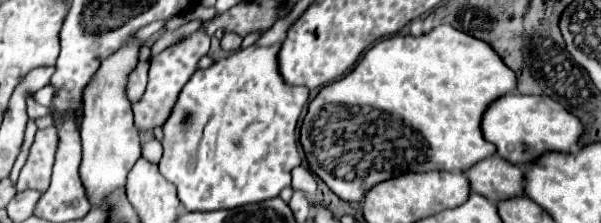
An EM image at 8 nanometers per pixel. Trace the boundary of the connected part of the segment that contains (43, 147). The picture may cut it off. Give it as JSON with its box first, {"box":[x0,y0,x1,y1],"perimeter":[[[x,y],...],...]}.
{"box":[19,126,57,194],"perimeter":[[[53,126],[37,130],[35,142],[29,148],[27,162],[19,174],[19,192],[39,190],[43,194],[49,188],[55,148],[57,148],[57,130]]]}

